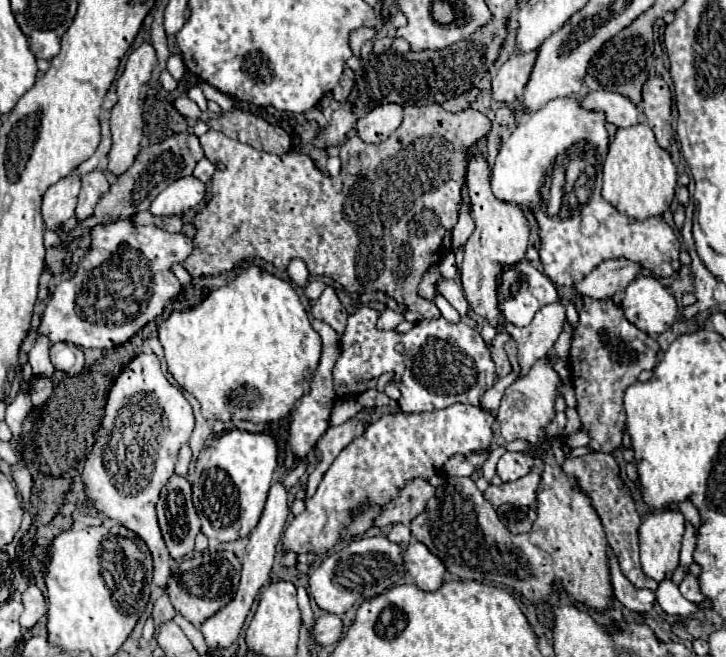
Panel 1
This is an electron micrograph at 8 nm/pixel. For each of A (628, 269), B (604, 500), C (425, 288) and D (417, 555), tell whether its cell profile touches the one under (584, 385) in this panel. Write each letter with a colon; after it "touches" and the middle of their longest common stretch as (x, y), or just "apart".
A: touches (598, 299)
B: touches (601, 451)
C: apart
D: apart

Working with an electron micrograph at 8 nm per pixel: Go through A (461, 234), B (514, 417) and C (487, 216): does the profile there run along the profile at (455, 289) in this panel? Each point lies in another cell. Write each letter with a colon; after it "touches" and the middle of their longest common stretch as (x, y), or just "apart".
A: apart
B: apart
C: touches (464, 294)

